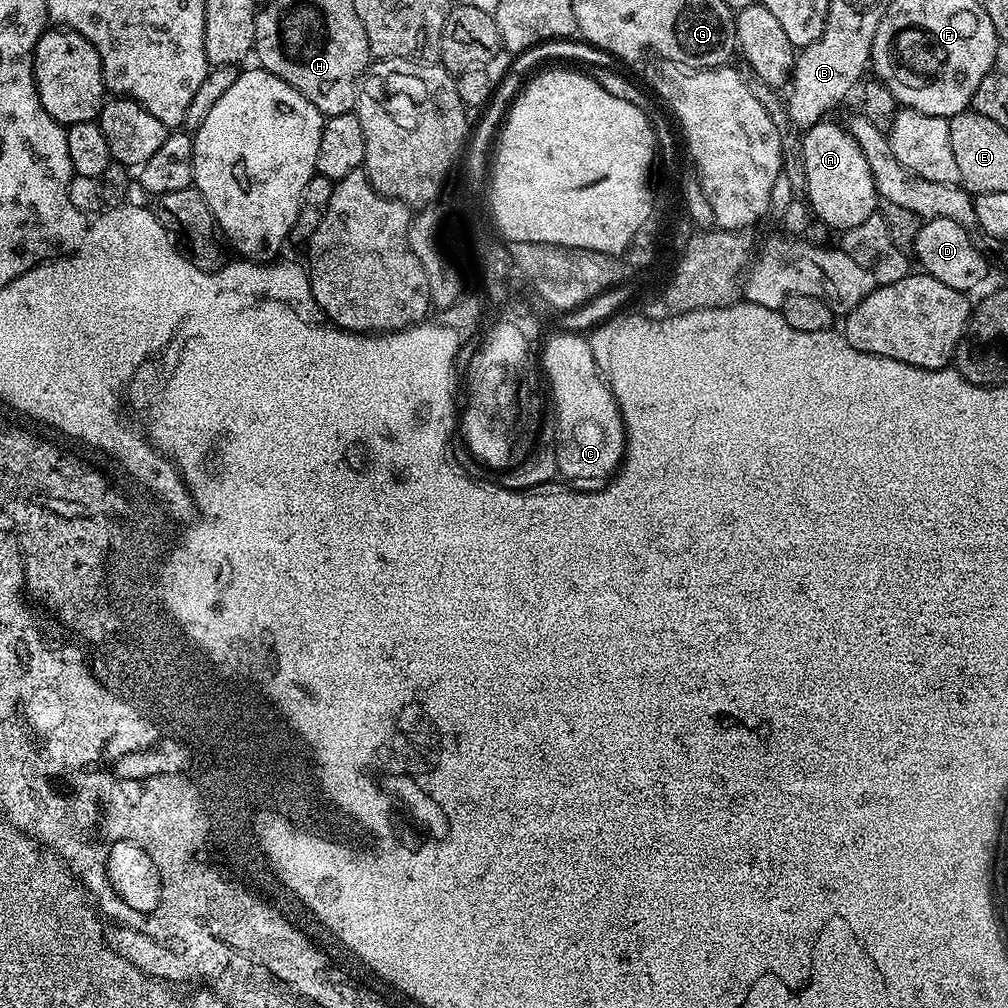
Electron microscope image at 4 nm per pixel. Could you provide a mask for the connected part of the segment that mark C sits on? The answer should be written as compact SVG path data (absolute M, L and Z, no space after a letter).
M566 378L564 380L564 420L570 424L568 434L564 436L564 460L566 460L566 478L573 489L581 488L584 492L596 492L607 489L609 480L616 475L624 458L624 445L626 443L626 433L624 431L624 419L620 413L620 408L616 405L616 399L612 396L612 390L603 379L594 378Z

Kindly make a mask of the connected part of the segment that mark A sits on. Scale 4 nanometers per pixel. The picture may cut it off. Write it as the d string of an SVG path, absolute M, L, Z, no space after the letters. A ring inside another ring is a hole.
M828 123L815 124L803 133L804 184L808 187L806 200L814 216L824 220L829 229L847 230L865 222L877 211L878 197L866 154L862 154L851 131Z

